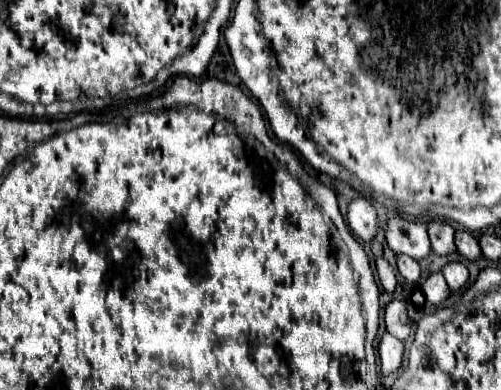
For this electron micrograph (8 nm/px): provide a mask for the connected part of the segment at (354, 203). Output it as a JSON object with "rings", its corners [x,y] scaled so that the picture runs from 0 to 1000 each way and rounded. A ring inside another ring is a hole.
{"rings":[[[725,503],[705,508],[693,533],[693,574],[705,590],[705,600],[725,610],[729,621],[745,615],[752,595],[752,544],[745,523]]]}

